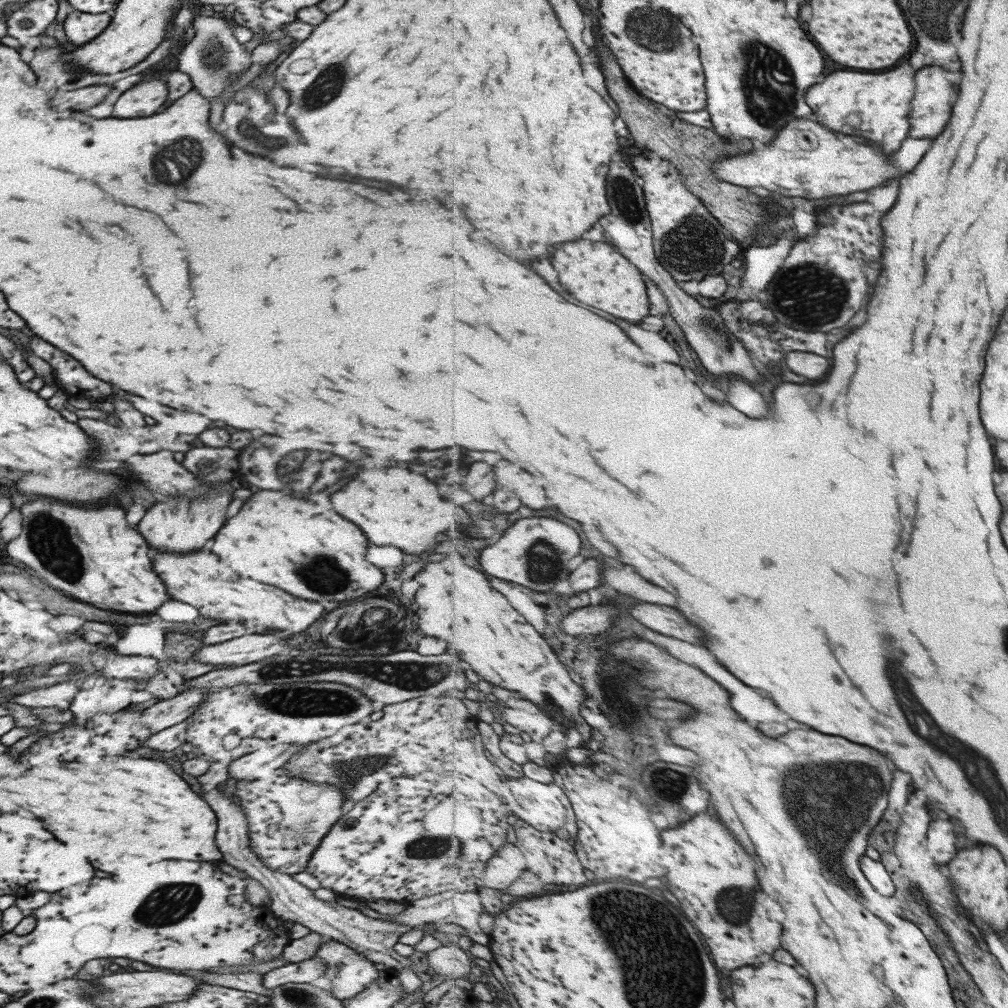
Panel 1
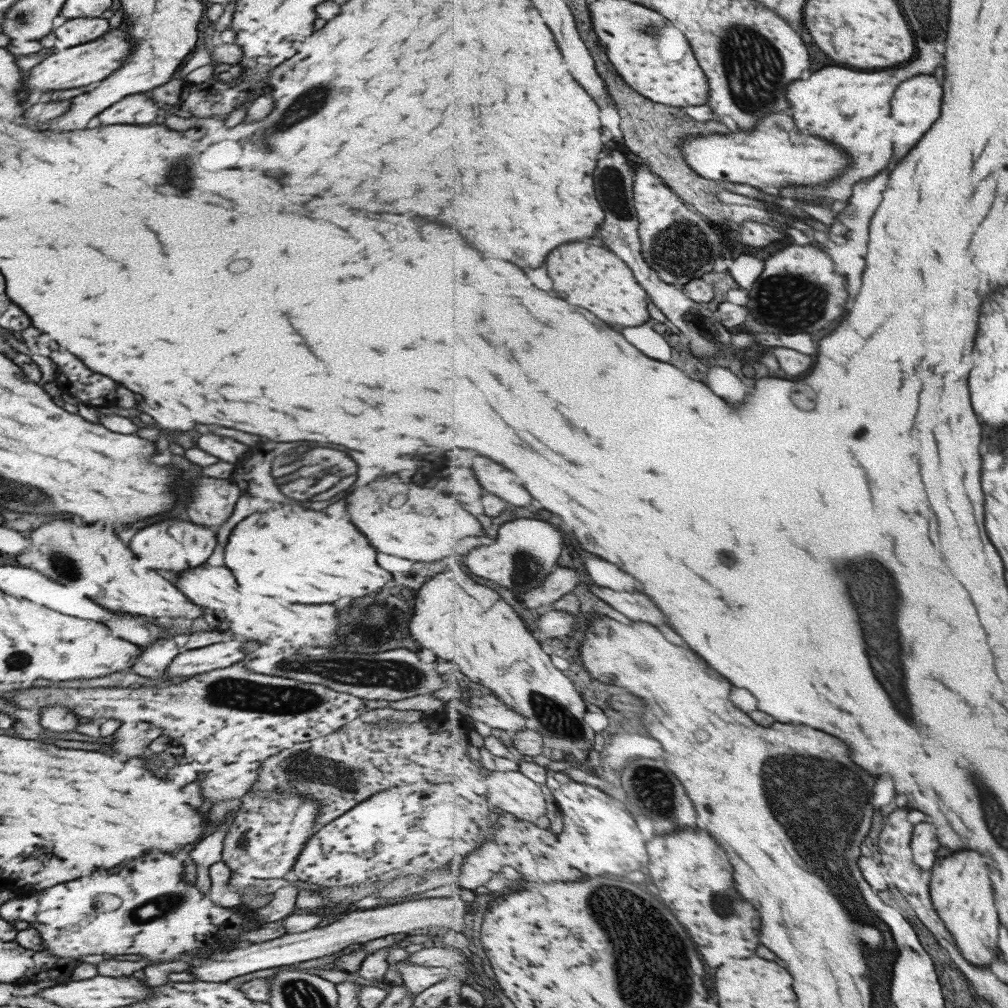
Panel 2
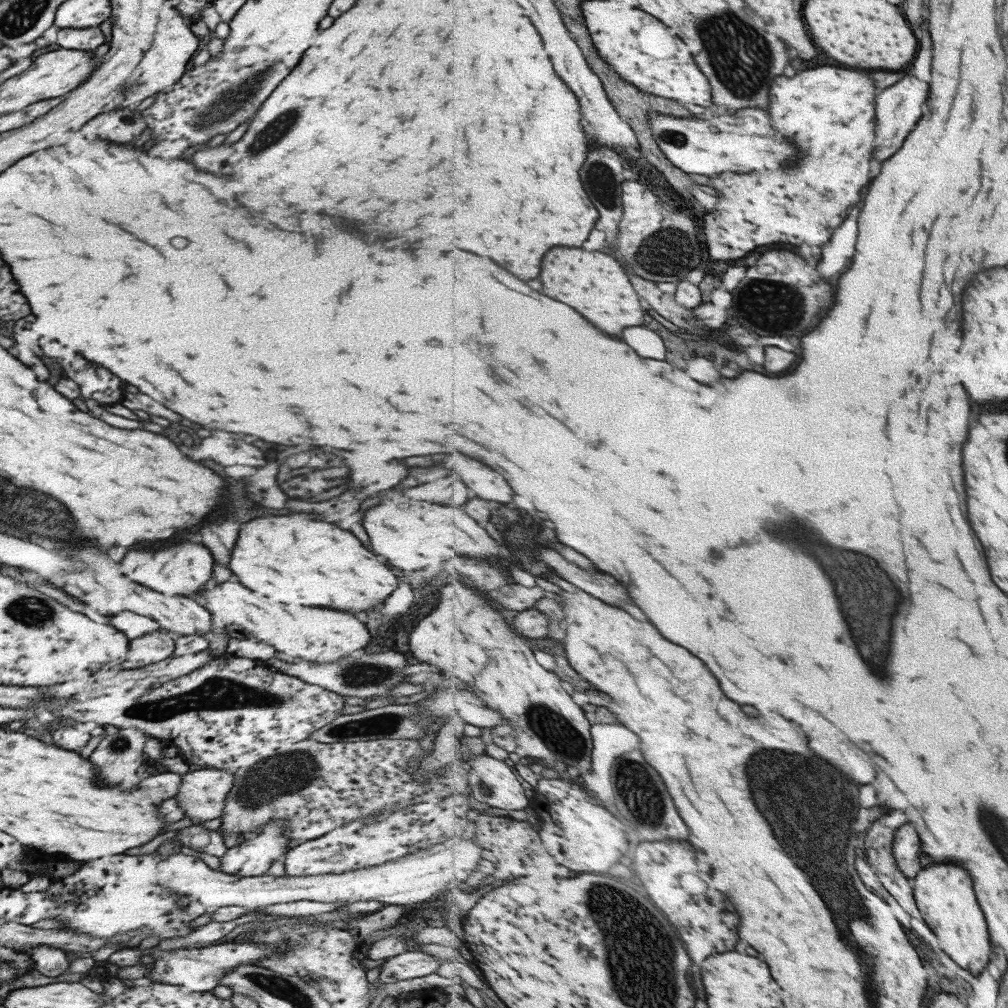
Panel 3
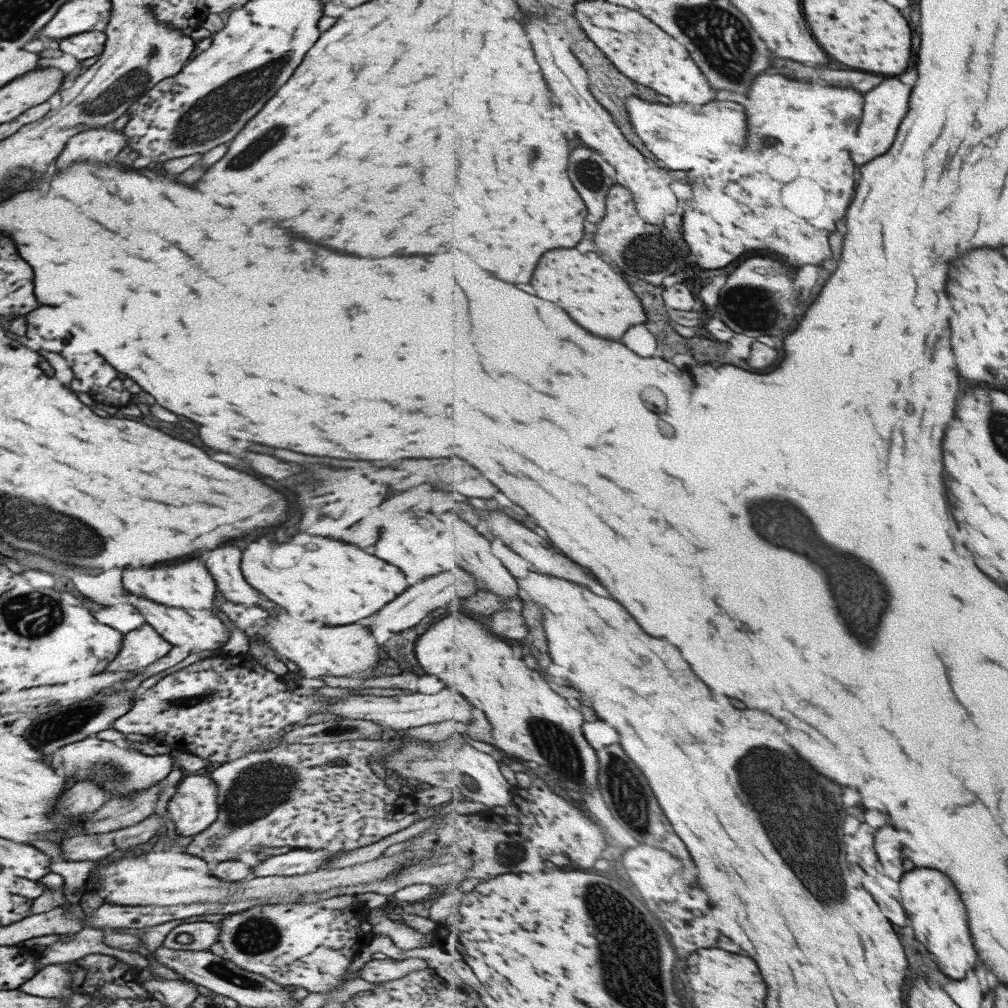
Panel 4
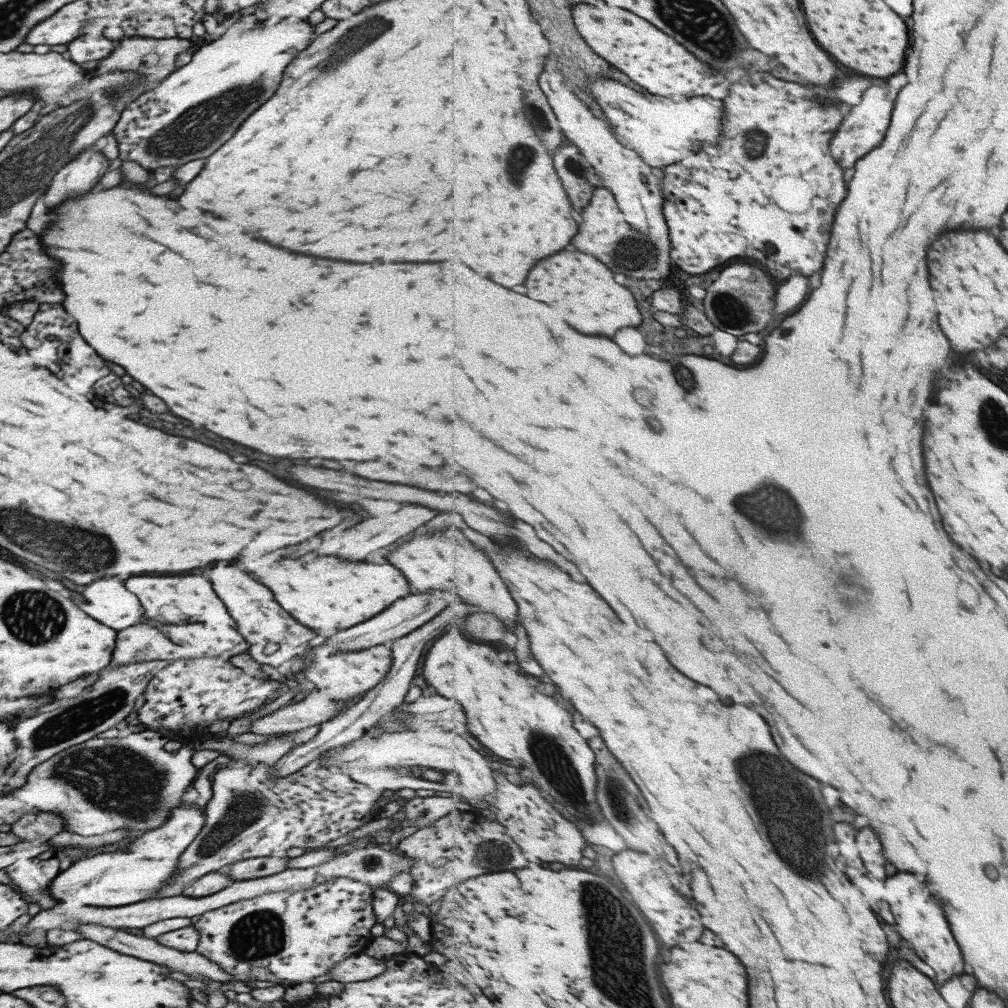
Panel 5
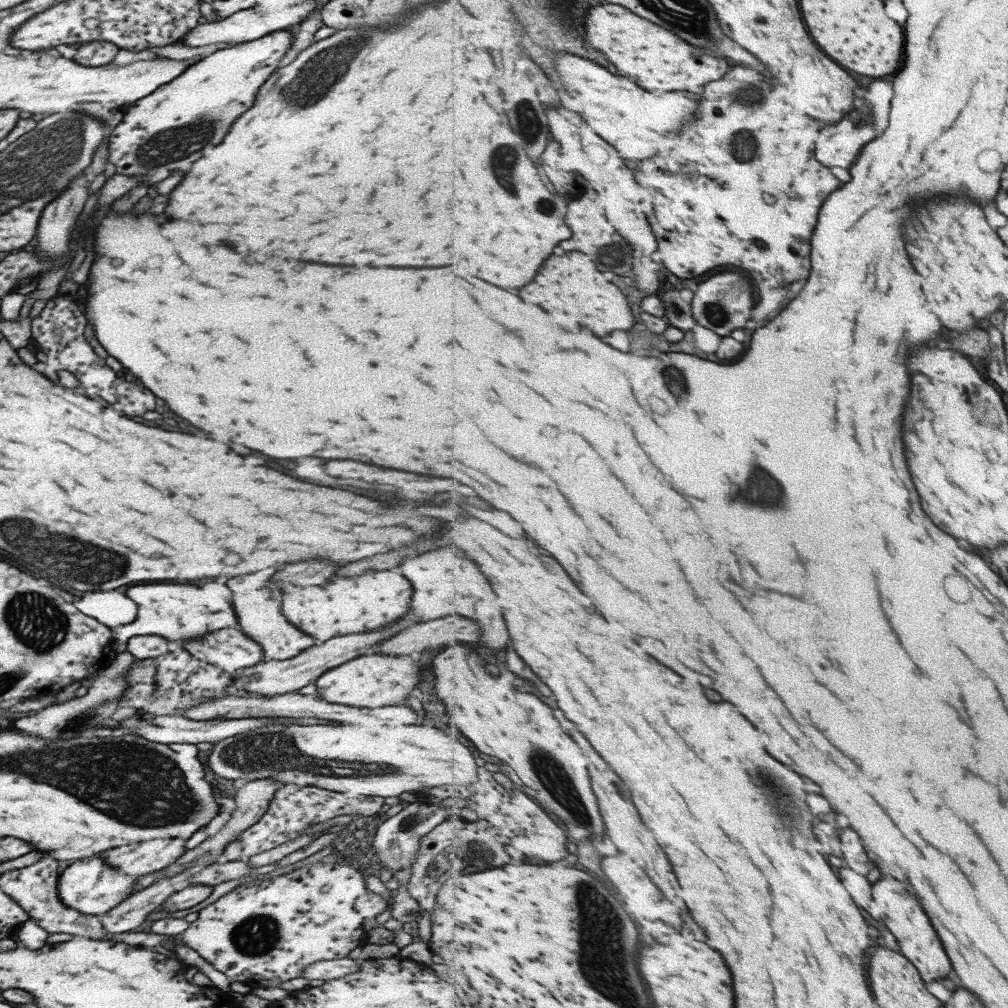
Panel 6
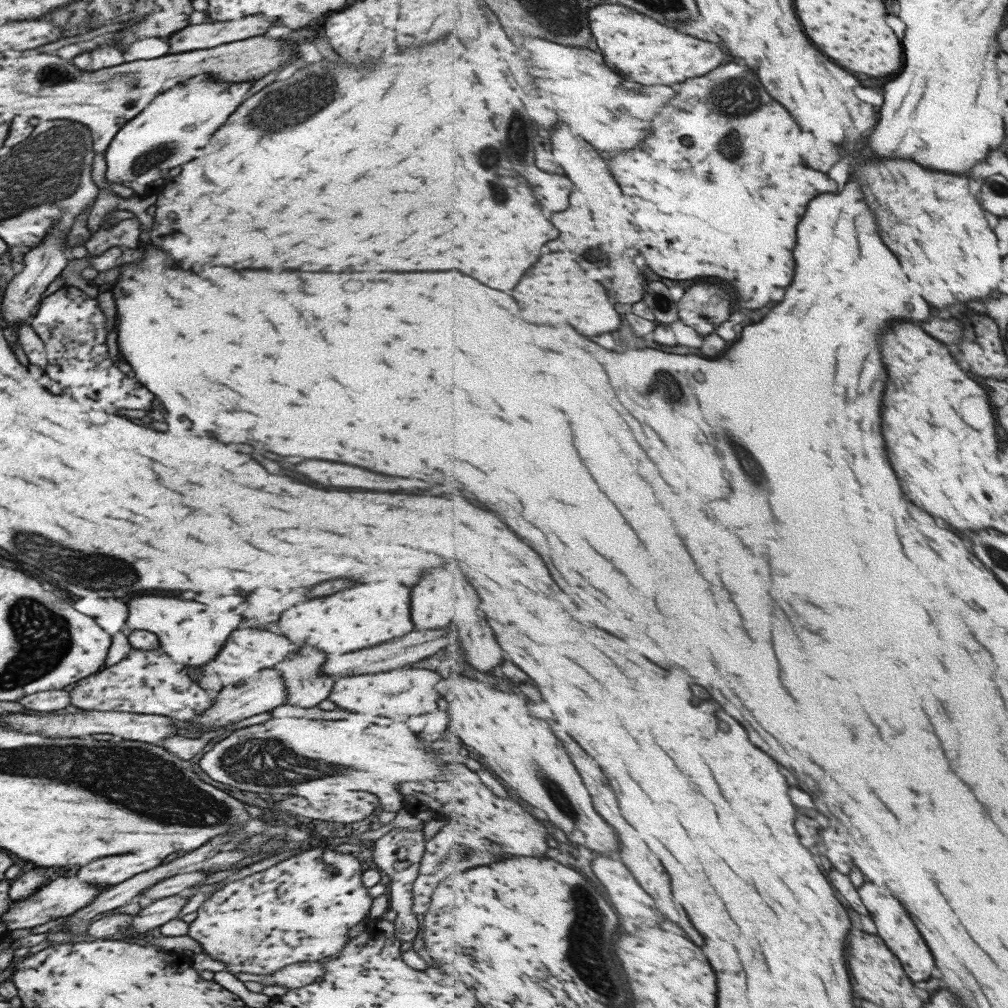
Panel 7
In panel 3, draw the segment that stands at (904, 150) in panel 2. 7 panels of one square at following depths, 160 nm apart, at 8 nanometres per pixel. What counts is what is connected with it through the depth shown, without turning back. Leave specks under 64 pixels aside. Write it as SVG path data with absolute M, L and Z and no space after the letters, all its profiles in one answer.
M905 76L903 82L882 90L875 98L877 102L875 110L877 110L877 120L879 120L879 126L875 128L875 134L877 134L875 150L880 150L881 146L881 152L887 152L883 156L893 156L895 152L899 152L907 137L921 120L921 116L925 114L923 106L927 104L927 98L929 98L929 82L923 82L914 76Z

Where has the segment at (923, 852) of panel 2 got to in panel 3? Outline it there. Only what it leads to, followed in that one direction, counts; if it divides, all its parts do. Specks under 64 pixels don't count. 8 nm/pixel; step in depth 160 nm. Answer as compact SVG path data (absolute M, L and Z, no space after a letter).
M913 824L901 826L894 840L894 855L898 860L898 865L910 879L915 878L925 868L921 864L921 854L924 848L921 846L917 828Z

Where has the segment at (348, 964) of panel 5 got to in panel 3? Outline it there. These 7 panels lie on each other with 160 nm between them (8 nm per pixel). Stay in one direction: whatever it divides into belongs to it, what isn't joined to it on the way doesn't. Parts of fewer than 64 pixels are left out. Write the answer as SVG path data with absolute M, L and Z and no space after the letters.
M408 950L403 954L387 958L387 961L381 964L377 978L385 984L393 984L397 980L419 978L419 976L427 976L427 974L434 978L439 965L438 960L424 952Z

